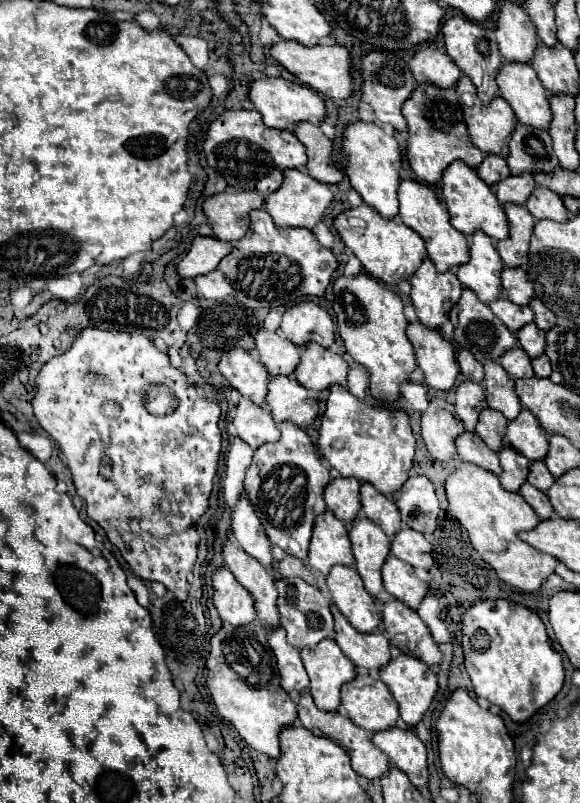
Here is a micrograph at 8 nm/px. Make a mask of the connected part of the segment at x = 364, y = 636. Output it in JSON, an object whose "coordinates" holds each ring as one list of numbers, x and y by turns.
{"coordinates":[[330,603,330,611,336,623,336,643,356,667,376,671,390,661,390,641,384,633,358,633,334,603]]}

